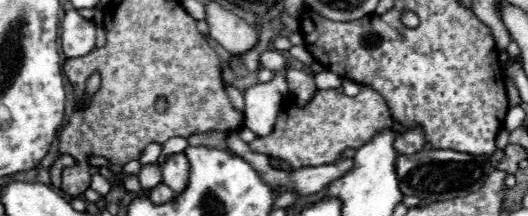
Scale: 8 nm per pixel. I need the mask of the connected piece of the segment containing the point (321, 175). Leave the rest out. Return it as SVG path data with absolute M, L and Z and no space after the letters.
M236 131L228 133L226 145L228 145L230 151L238 153L242 159L252 163L256 167L256 171L264 177L266 183L270 183L274 187L280 187L284 191L286 189L298 191L300 195L318 193L322 189L326 189L332 181L336 181L336 177L342 177L344 173L348 173L348 169L352 169L352 159L340 159L336 163L318 165L318 167L302 167L302 169L296 169L292 173L286 173L286 171L274 169L268 163L266 155L250 151L248 143L244 143Z

